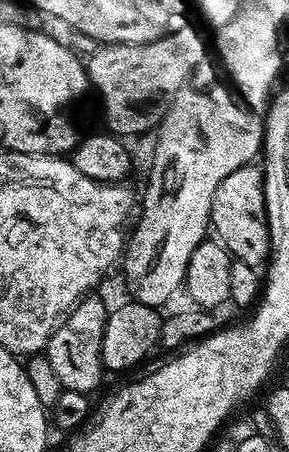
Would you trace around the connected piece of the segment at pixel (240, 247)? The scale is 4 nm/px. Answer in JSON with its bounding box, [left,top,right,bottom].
[210,162,272,269]

